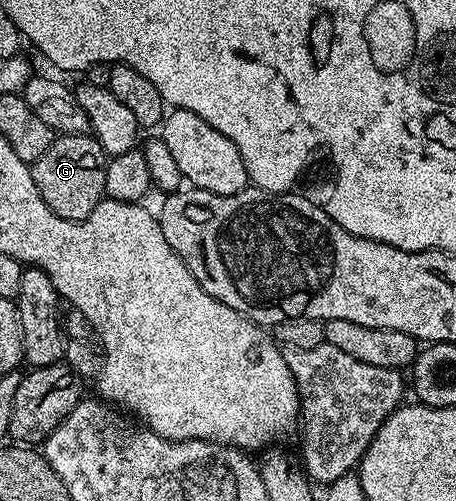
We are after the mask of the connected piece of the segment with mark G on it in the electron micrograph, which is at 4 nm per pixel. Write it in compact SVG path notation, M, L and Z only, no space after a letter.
M61 135L53 140L51 147L40 159L32 162L33 178L35 187L39 187L39 195L59 215L68 221L82 221L95 211L95 207L105 197L105 166L107 164L107 154L101 149L97 138L92 135Z

